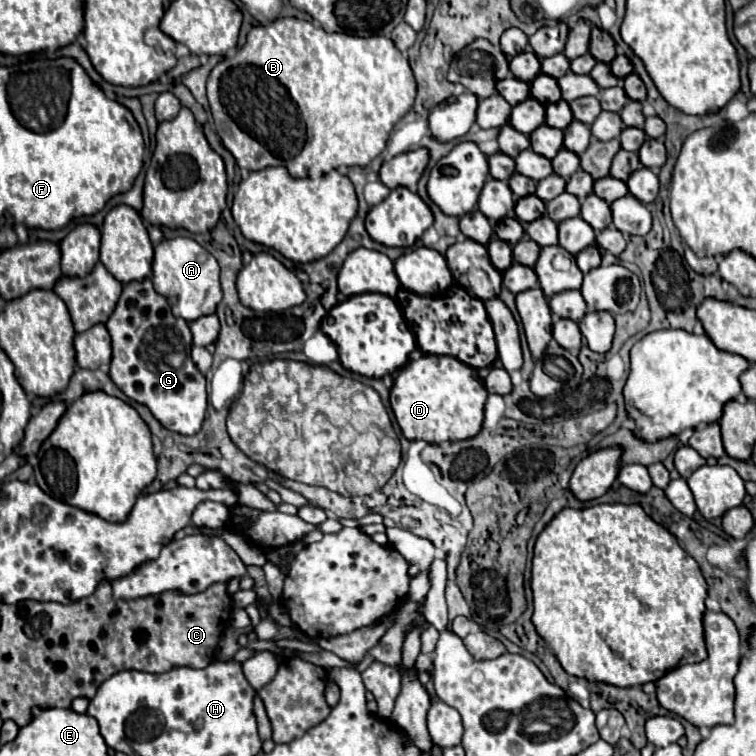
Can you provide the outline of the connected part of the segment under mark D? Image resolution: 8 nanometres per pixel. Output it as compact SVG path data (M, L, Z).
M422 354L410 360L396 376L390 390L390 406L408 440L438 444L444 440L474 438L484 420L484 402L488 392L474 368L454 356Z

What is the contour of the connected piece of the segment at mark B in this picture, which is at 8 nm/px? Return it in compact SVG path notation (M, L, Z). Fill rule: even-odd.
M278 18L268 26L254 26L248 34L246 44L236 52L236 56L218 62L208 76L208 102L210 102L210 112L214 116L216 132L224 148L236 158L236 164L248 172L262 170L268 166L284 166L292 178L318 178L340 166L362 166L362 168L368 166L386 148L394 124L406 112L410 112L410 108L414 106L414 98L416 98L416 80L412 68L408 60L398 52L398 48L394 48L394 42L390 38L386 36L360 38L350 34L328 34L320 26L298 18Z

